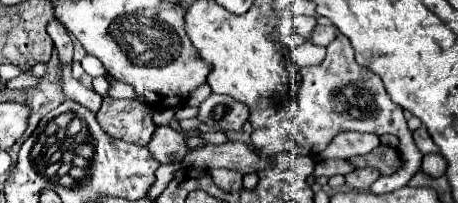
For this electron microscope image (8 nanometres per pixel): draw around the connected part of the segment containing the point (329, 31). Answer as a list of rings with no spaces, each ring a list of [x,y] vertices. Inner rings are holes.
[[[316,26],[314,32],[312,32],[310,42],[316,44],[316,46],[324,46],[326,48],[336,36],[338,36],[338,30],[334,26]]]

